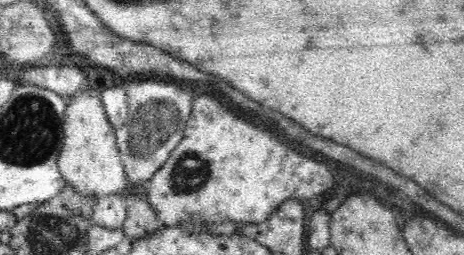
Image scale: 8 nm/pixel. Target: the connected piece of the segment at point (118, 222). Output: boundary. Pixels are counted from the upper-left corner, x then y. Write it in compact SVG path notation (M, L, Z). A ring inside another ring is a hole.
M104 195L96 199L91 215L92 223L106 229L123 227L127 215L127 203L120 195Z

